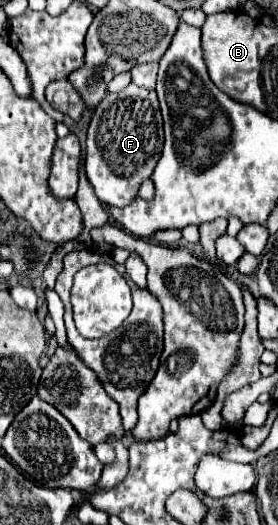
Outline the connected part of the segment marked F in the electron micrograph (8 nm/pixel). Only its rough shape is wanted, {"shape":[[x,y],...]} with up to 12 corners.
{"shape":[[155,90],[105,94],[85,140],[99,202],[137,196],[163,146]]}

